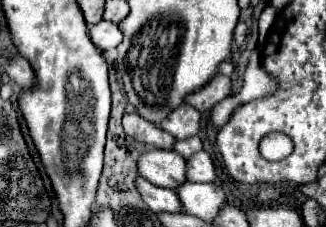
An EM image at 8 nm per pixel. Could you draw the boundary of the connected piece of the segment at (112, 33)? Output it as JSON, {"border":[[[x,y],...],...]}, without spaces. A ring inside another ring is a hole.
{"border":[[[100,21],[90,27],[90,39],[98,49],[106,51],[106,49],[114,49],[120,45],[122,33],[118,25],[112,25],[110,21]]]}

